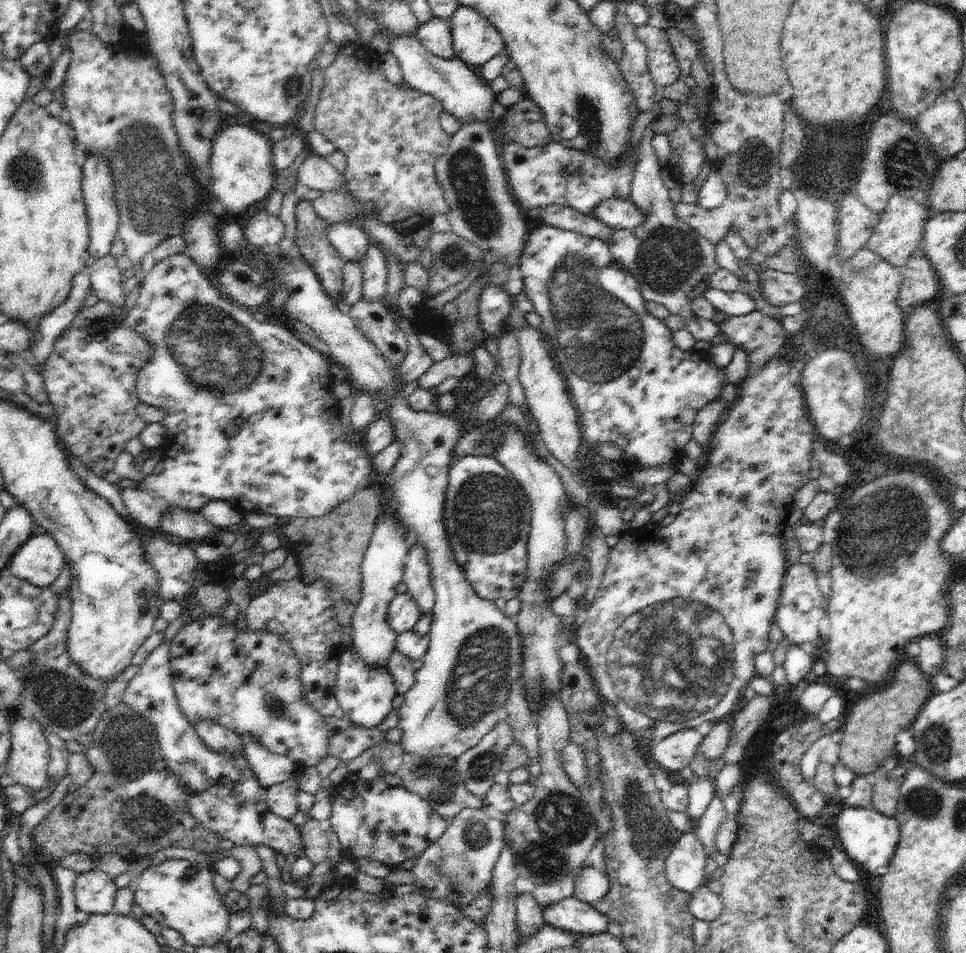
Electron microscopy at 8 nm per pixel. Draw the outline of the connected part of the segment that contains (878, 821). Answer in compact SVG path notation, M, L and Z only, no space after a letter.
M841 804L841 812L835 816L835 840L837 848L841 848L853 864L863 866L865 870L875 870L877 866L885 866L891 862L895 854L895 846L899 842L899 822L877 810L867 808L847 808Z

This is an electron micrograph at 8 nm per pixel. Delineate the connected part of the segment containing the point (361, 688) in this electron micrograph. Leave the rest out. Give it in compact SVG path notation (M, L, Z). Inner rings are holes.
M347 650L339 656L339 668L337 668L337 684L335 684L335 698L337 708L341 708L341 714L349 724L355 728L377 728L387 714L393 710L393 698L397 696L393 678L387 670L367 670L365 662L355 654L355 650Z

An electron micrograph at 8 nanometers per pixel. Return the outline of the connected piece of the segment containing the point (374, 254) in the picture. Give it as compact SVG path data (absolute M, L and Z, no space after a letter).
M369 240L361 266L363 266L361 298L369 302L379 302L379 300L383 302L385 284L387 284L387 260L383 256L383 246Z

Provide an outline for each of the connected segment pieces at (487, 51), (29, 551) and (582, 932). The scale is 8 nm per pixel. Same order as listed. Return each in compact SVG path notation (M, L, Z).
M459 6L447 22L451 24L455 58L467 66L483 66L505 48L503 36L473 8Z
M47 532L43 536L35 536L21 548L21 552L15 554L15 558L9 564L9 572L17 578L29 580L41 588L49 588L63 576L63 566L67 562L59 542L49 536Z
M573 896L543 908L543 920L553 928L573 932L579 936L605 934L605 926L611 922L595 906L579 902Z

